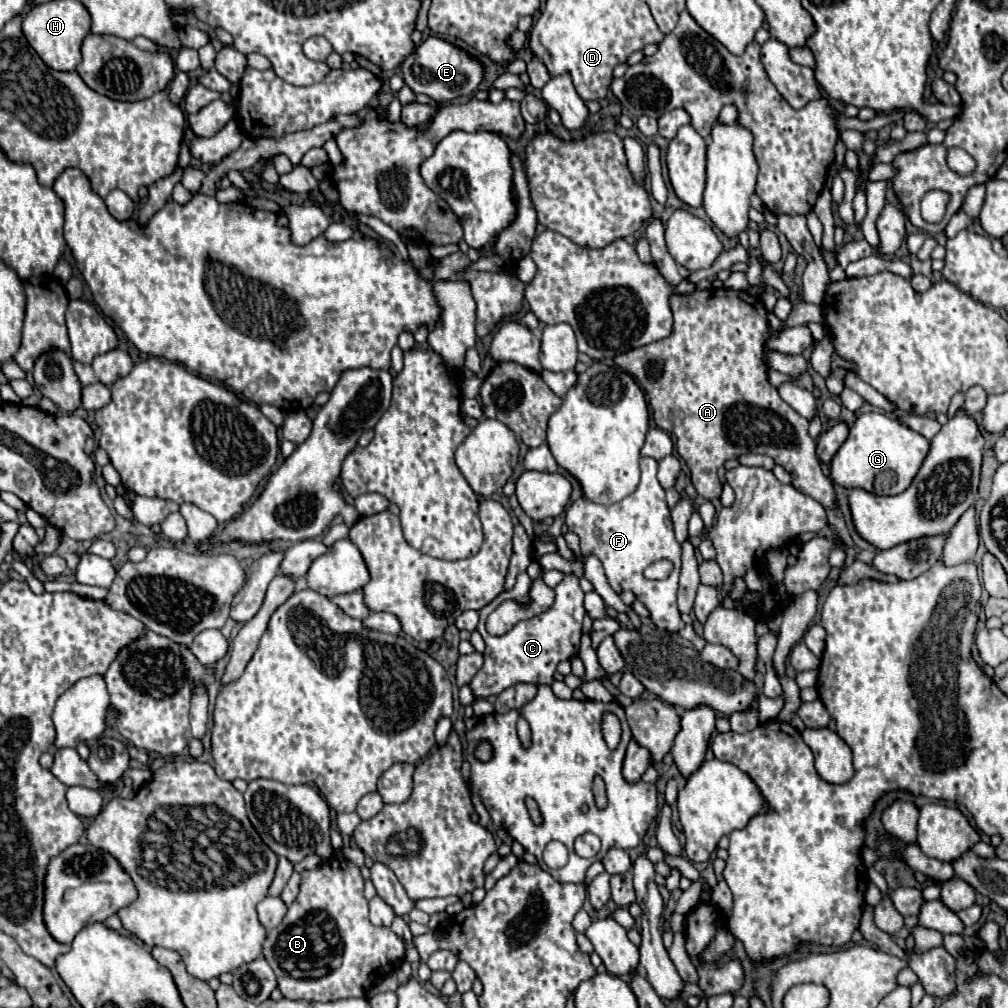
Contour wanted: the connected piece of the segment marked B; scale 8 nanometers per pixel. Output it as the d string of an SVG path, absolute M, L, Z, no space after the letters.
M340 852L330 862L322 864L320 868L314 868L314 870L304 870L300 876L302 876L302 882L300 882L300 892L298 892L296 900L288 908L284 920L274 930L268 932L268 936L266 936L264 944L262 944L264 958L268 960L268 964L272 966L276 978L278 978L278 988L280 988L282 996L290 998L290 1000L312 1000L312 1002L332 1002L332 1000L340 1000L340 998L362 998L380 976L388 974L388 972L394 972L406 960L406 940L396 936L388 926L380 928L380 926L374 926L368 920L368 900L364 898L364 878L360 876L360 870L356 866L352 866Z

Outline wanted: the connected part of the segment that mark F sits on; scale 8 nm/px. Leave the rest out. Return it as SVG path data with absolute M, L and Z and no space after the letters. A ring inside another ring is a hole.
M642 458L640 470L642 478L638 488L616 504L594 504L584 498L578 498L570 510L566 512L566 526L580 538L582 554L594 554L600 558L606 578L614 592L620 594L622 590L632 590L636 600L640 600L648 612L650 620L668 632L680 632L684 622L680 618L676 606L676 592L678 592L678 574L680 574L680 544L674 538L670 508L666 506L664 488L656 480L656 460ZM658 560L670 560L674 564L672 572L664 580L648 580L642 576L642 570Z

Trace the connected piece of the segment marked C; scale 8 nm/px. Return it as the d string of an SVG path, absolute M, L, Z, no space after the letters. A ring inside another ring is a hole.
M566 574L564 580L556 586L556 600L554 600L552 608L548 608L540 616L518 622L510 632L506 632L502 636L488 634L486 632L488 614L494 612L504 600L510 600L510 598L514 598L514 588L504 590L500 596L496 596L496 600L492 600L490 604L486 604L480 610L478 632L482 634L482 638L486 642L484 666L480 668L480 672L470 682L470 688L472 688L472 692L477 698L472 704L474 715L477 718L482 718L494 712L494 706L484 698L498 696L502 690L506 690L506 688L510 688L518 682L536 684L536 686L538 684L552 684L558 664L562 660L570 660L572 656L576 656L576 650L580 646L582 618L584 618L586 610L584 610L584 592L578 586L578 576L576 574Z

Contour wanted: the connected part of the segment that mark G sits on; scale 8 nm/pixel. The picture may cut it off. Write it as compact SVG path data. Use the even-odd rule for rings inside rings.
M868 412L856 418L850 436L834 454L830 462L830 480L848 490L862 488L876 496L894 496L910 486L928 454L928 448L930 442L924 436L902 426L896 418Z

